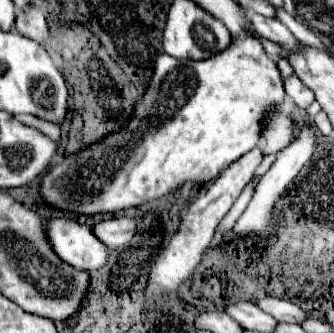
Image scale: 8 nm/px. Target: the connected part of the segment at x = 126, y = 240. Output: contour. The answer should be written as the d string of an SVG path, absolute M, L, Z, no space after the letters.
M113 217L93 227L93 233L99 237L99 241L103 241L111 249L127 249L137 231L137 221L129 217Z

